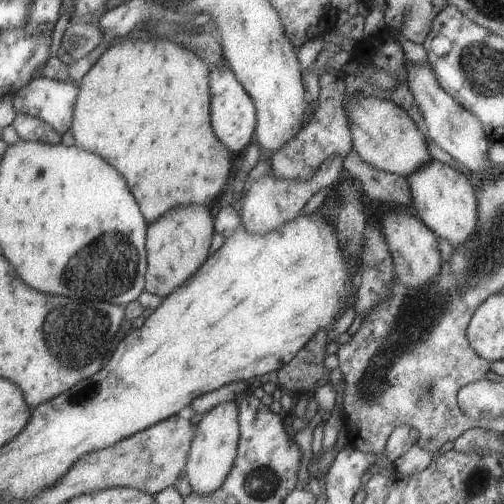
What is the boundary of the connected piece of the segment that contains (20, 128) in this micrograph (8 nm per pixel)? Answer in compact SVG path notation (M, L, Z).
M18 113L12 126L26 142L42 142L42 144L58 145L62 143L62 136L50 126L34 116Z

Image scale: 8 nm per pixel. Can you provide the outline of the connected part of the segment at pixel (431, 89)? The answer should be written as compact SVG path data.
M408 61L406 74L409 75L409 88L422 110L426 122L428 138L434 140L442 150L447 151L454 160L464 164L470 172L483 174L494 164L488 160L489 139L486 137L480 120L465 110L454 98L438 84L436 74L428 62L414 64Z

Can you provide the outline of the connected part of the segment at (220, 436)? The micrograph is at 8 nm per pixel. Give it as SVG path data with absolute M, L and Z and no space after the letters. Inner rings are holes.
M220 402L218 406L206 412L200 424L196 426L196 434L190 444L188 463L186 464L186 479L190 482L192 491L197 494L220 492L226 476L230 473L237 456L238 440L240 438L240 422L238 422L238 403Z

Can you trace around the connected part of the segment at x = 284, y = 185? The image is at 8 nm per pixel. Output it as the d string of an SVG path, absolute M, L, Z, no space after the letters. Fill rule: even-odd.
M332 156L324 160L310 180L291 180L290 178L276 178L274 174L260 176L254 180L244 197L244 207L240 214L241 224L252 234L266 234L270 230L278 230L282 224L294 220L304 206L320 190L333 188L344 175L342 156Z

